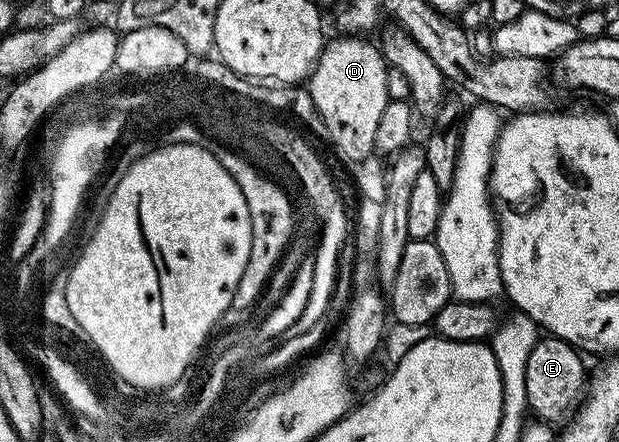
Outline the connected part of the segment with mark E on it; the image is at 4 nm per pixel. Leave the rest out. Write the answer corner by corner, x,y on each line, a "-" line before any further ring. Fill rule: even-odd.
550,335
540,336
529,355
529,363
525,363
527,407
538,420
548,423
571,420
585,396
585,386
589,380
588,370
583,370
582,359
580,350
568,341

